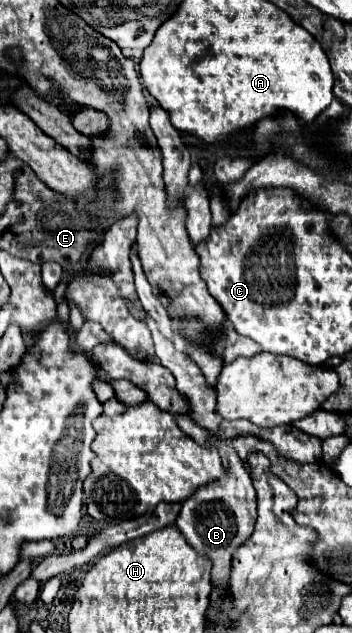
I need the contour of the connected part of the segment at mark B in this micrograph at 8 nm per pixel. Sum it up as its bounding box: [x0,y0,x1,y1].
[176,433,256,583]

